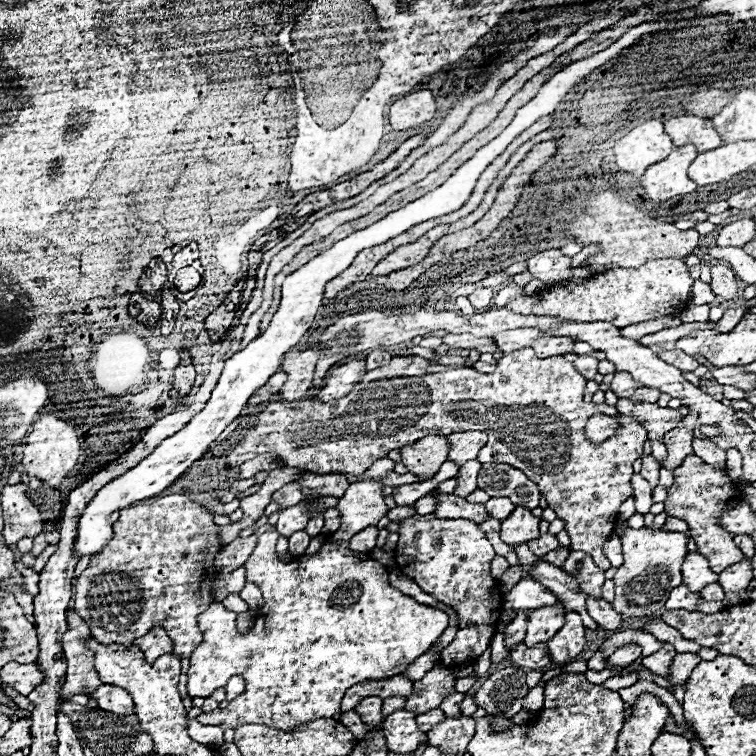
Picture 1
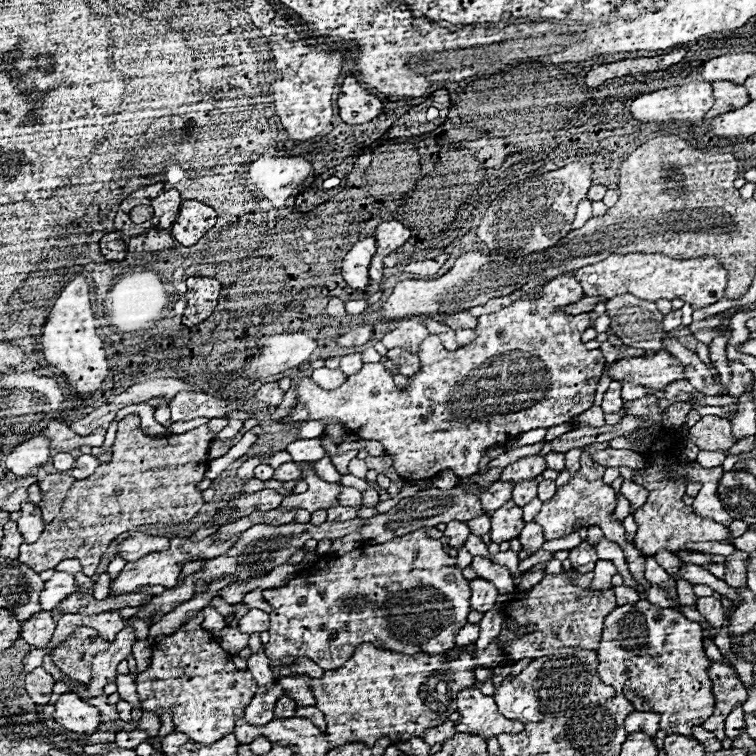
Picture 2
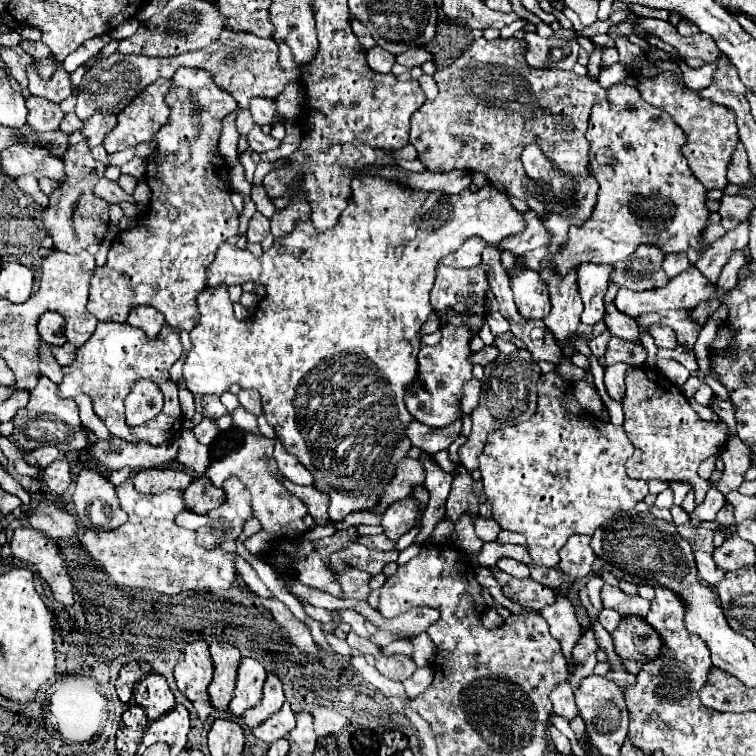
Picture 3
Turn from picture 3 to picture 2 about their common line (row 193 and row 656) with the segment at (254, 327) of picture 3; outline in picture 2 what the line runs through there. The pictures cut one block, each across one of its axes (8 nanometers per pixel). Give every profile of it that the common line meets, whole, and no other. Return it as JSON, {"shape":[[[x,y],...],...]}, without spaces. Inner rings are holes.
{"shape":[[[498,640],[486,650],[478,650],[474,656],[462,646],[458,646],[458,650],[458,660],[446,660],[440,654],[420,652],[418,656],[406,656],[380,650],[372,644],[362,644],[342,668],[326,672],[322,678],[314,678],[310,688],[316,696],[316,708],[326,716],[330,748],[350,742],[374,746],[382,736],[388,736],[392,744],[398,744],[412,736],[422,738],[426,728],[444,724],[456,702],[456,694],[452,692],[474,686],[474,670],[478,666],[496,668],[504,658]]]}

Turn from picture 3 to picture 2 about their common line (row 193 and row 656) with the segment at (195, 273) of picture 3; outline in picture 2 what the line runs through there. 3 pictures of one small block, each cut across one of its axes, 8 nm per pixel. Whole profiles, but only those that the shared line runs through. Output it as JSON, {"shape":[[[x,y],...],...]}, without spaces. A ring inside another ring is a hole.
{"shape":[[[198,614],[160,644],[154,644],[150,666],[136,678],[136,686],[142,712],[154,712],[156,716],[170,712],[176,732],[184,732],[198,744],[212,744],[234,732],[236,720],[258,686],[248,670],[236,670],[230,654],[202,628],[202,620],[202,614]]]}

